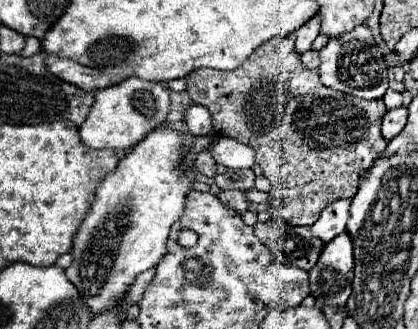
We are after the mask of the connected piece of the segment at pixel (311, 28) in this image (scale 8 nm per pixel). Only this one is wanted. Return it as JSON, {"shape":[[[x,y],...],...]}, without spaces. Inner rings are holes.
{"shape":[[[312,17],[308,23],[304,23],[296,33],[296,51],[298,53],[304,53],[312,47],[312,41],[318,37],[318,31],[320,31],[320,19],[318,17]]]}

